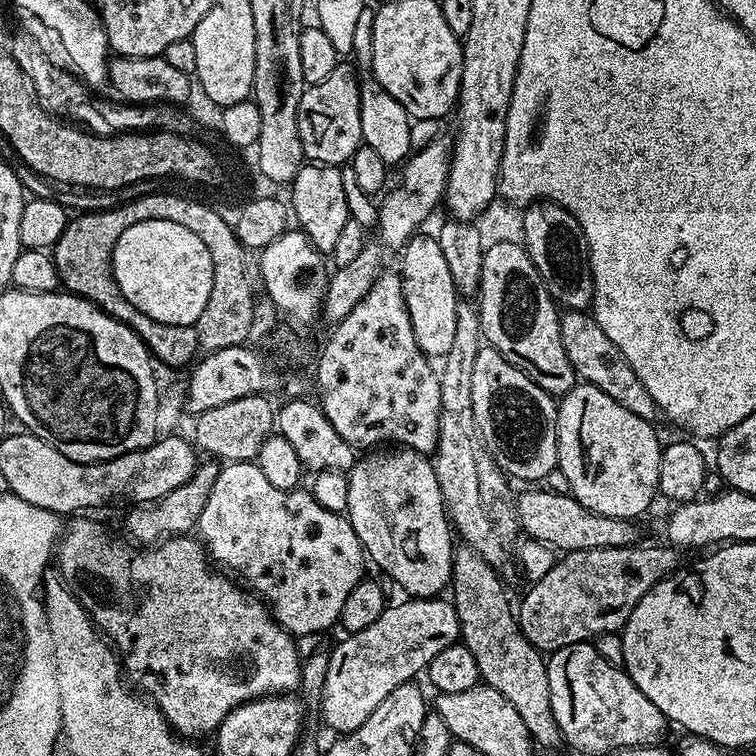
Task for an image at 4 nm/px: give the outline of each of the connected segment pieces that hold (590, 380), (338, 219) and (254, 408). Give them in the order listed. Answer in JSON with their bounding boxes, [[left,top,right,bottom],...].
[[559,309,660,421],[290,163,350,254],[194,395,276,462]]

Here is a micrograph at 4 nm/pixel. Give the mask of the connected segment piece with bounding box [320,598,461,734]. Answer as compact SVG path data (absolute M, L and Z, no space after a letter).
M404 598L402 600L404 601L401 604L389 603L384 613L374 622L370 622L366 630L354 632L354 640L350 642L350 646L354 648L348 650L350 658L346 658L344 662L344 678L342 678L342 684L338 686L338 696L332 698L330 706L320 706L322 719L324 718L325 722L333 728L333 733L343 734L358 730L358 726L362 726L362 722L366 722L370 714L374 714L378 702L382 702L386 694L398 690L398 686L415 681L416 675L419 672L421 675L427 669L434 654L442 654L446 646L457 643L461 639L458 614L451 599Z

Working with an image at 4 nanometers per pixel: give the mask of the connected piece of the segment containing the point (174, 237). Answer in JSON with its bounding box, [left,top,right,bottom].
[112,220,212,325]

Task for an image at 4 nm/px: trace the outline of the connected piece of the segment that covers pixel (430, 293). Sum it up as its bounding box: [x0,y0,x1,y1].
[398,232,460,358]

